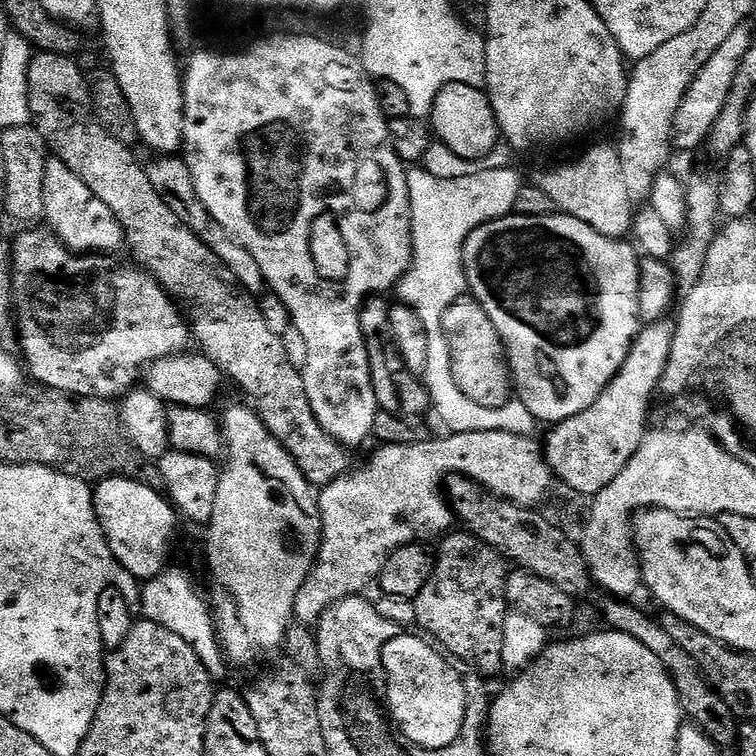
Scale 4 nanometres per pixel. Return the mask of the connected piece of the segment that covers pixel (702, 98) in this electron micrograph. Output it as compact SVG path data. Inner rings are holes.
M748 24L738 26L732 31L717 52L710 57L710 62L698 70L694 82L690 82L690 90L686 90L686 98L682 106L678 106L678 114L674 114L672 123L672 142L677 149L692 152L695 148L705 147L711 134L711 128L722 114L722 106L726 106L726 98L730 98L730 90L734 86L734 78L738 78L738 70L742 66L742 58L746 58L746 50L754 43L751 27Z

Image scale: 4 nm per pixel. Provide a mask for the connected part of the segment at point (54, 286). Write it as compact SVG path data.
M33 227L31 230L24 230L24 233L15 241L11 241L12 250L12 307L14 309L14 327L18 333L18 345L24 351L22 364L27 375L37 381L37 385L45 388L52 388L55 392L64 392L67 396L79 398L98 398L99 400L119 401L137 387L141 379L142 370L147 369L149 364L155 360L161 360L167 356L178 356L189 351L188 344L193 343L192 329L181 305L153 276L149 276L143 268L133 266L131 263L119 264L116 258L81 258L68 249L61 240L56 239L51 231L43 227Z

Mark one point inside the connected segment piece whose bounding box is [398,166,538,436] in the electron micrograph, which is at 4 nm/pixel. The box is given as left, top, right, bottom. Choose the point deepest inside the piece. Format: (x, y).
(444, 213)

